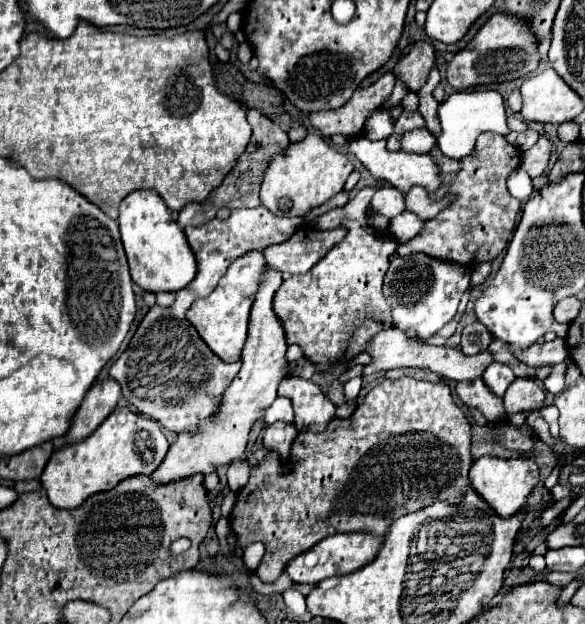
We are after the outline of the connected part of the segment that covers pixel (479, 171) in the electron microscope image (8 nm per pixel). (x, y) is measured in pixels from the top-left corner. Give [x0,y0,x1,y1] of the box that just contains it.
[396,135,521,265]

